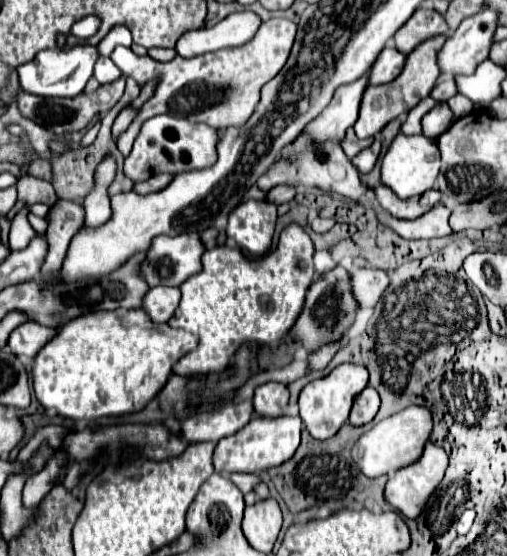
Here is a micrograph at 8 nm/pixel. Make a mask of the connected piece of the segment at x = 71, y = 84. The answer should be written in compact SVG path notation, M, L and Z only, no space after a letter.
M76 44L72 48L62 46L62 50L42 50L38 52L38 62L32 60L16 68L20 78L20 88L24 92L30 92L36 96L48 96L48 98L78 96L94 72L96 58L98 58L98 50L88 44Z

